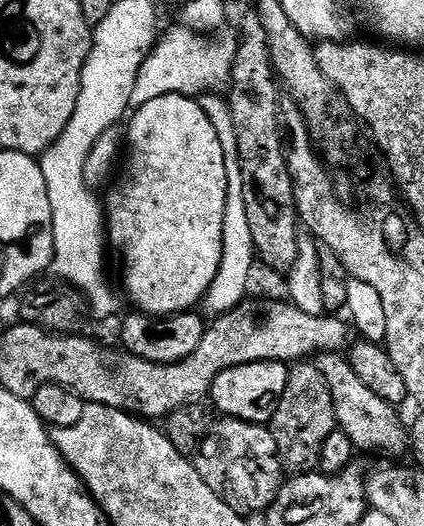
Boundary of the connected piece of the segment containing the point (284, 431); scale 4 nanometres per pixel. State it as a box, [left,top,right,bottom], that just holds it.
[269,361,337,473]

